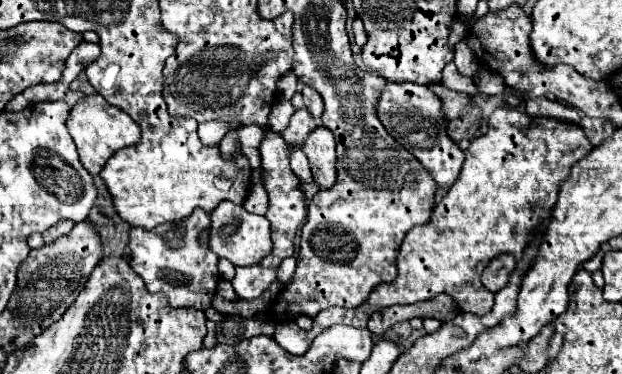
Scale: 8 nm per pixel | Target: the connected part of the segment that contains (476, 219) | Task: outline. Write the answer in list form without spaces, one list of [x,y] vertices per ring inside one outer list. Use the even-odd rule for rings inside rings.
[[[498,107],[488,119],[488,131],[470,141],[470,147],[466,149],[464,167],[456,183],[444,195],[442,203],[438,203],[432,209],[430,221],[426,225],[416,225],[414,229],[406,233],[398,251],[398,259],[396,259],[398,277],[392,283],[382,283],[376,289],[372,289],[366,303],[362,303],[356,309],[330,307],[330,309],[320,311],[314,317],[314,325],[310,331],[300,329],[294,321],[282,321],[276,325],[274,339],[286,351],[294,355],[302,355],[310,347],[310,341],[330,325],[344,323],[352,327],[366,327],[374,311],[380,311],[390,305],[410,305],[410,303],[426,301],[426,299],[432,299],[436,293],[450,293],[462,311],[468,311],[474,315],[486,315],[494,305],[494,293],[480,285],[482,269],[490,263],[492,257],[500,253],[522,255],[524,247],[528,245],[530,235],[538,227],[544,227],[546,219],[550,217],[550,209],[556,203],[560,185],[568,179],[572,165],[580,161],[582,157],[586,157],[590,149],[592,145],[588,143],[584,131],[574,123],[566,123],[566,121],[550,119],[550,117],[536,117],[532,119],[532,123],[529,123],[529,116],[521,114],[514,107]],[[521,121],[527,122],[528,125],[519,127]]]

